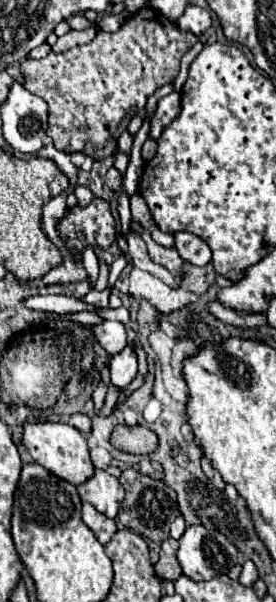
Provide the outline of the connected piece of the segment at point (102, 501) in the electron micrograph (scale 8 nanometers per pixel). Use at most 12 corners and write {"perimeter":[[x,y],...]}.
{"perimeter":[[104,469],[78,485],[88,501],[110,519],[118,515],[124,487]]}

